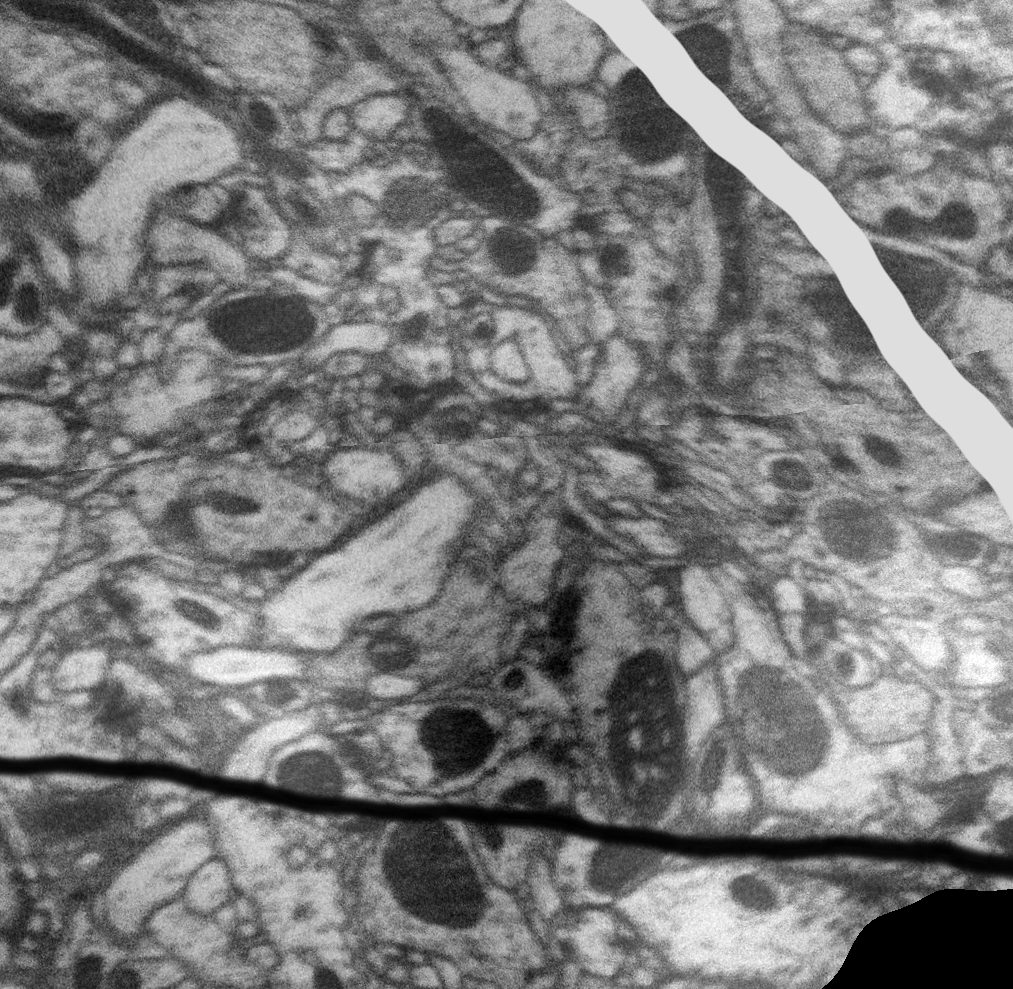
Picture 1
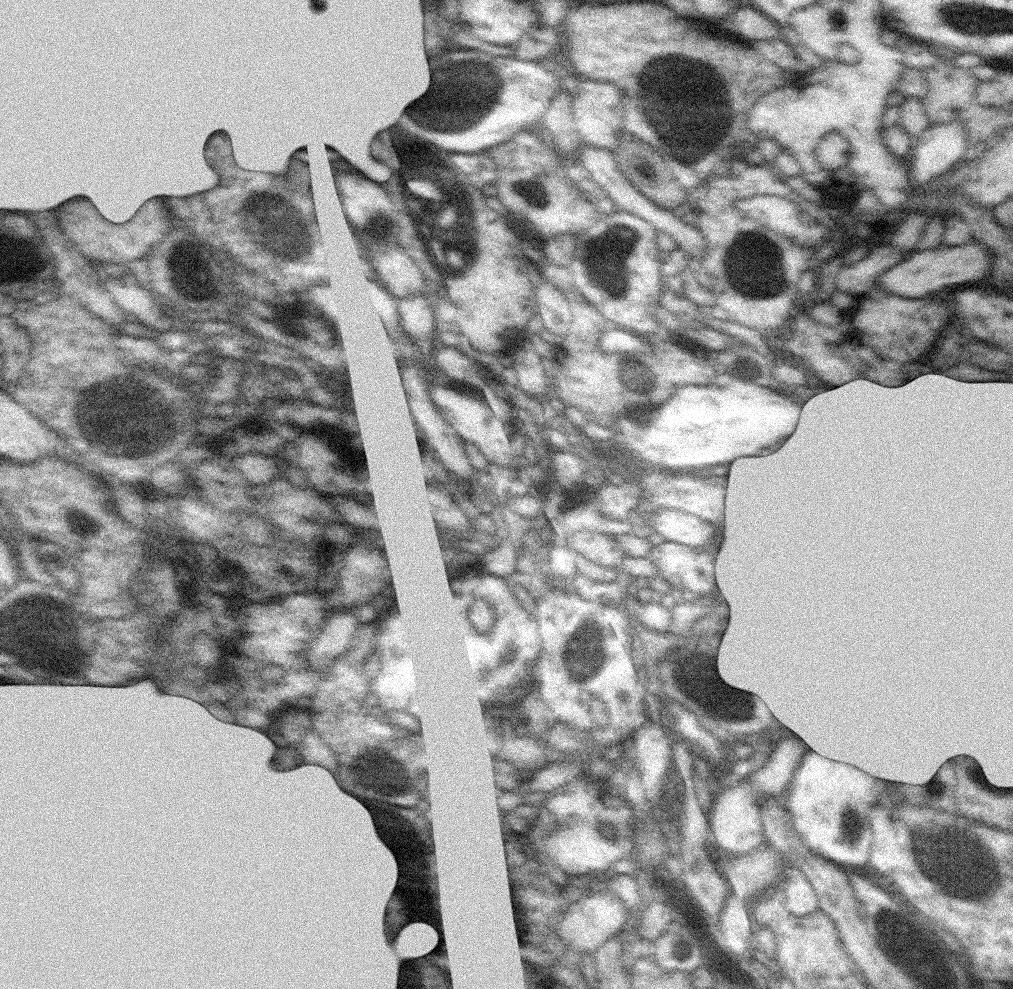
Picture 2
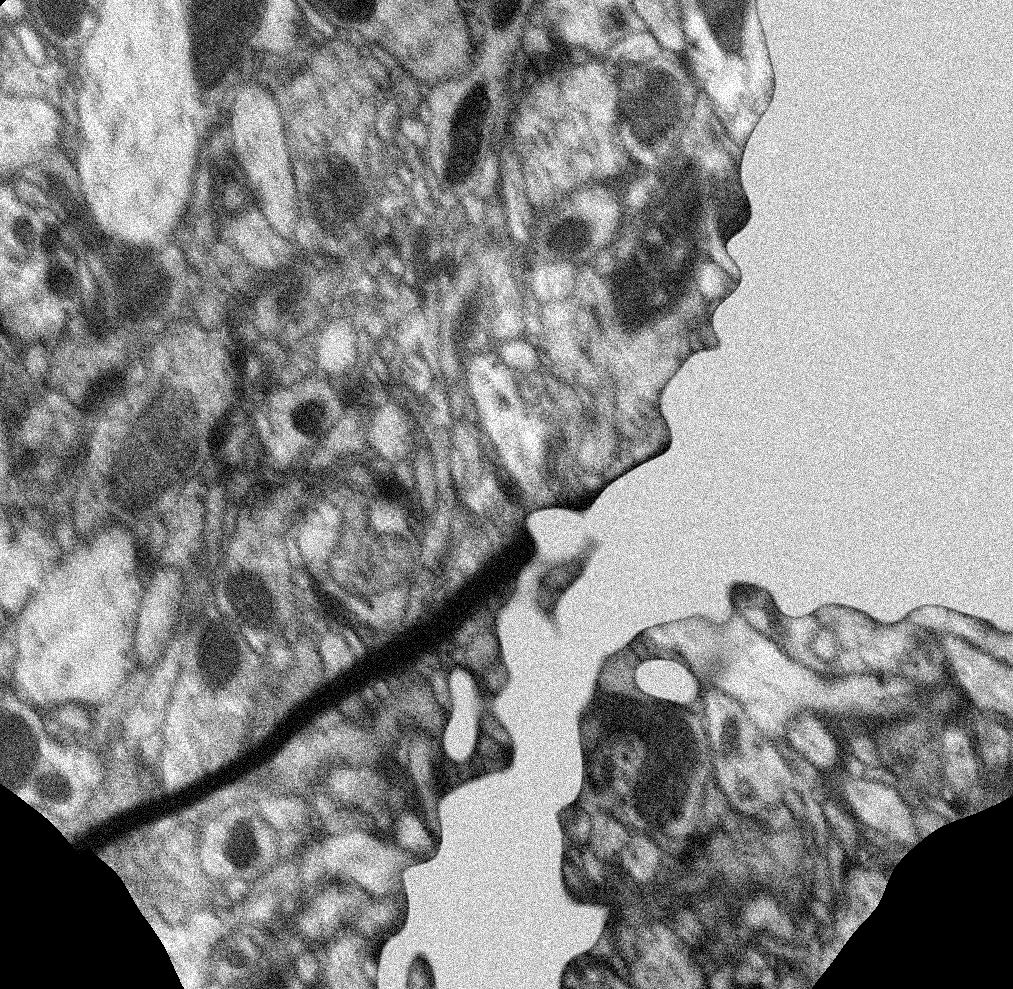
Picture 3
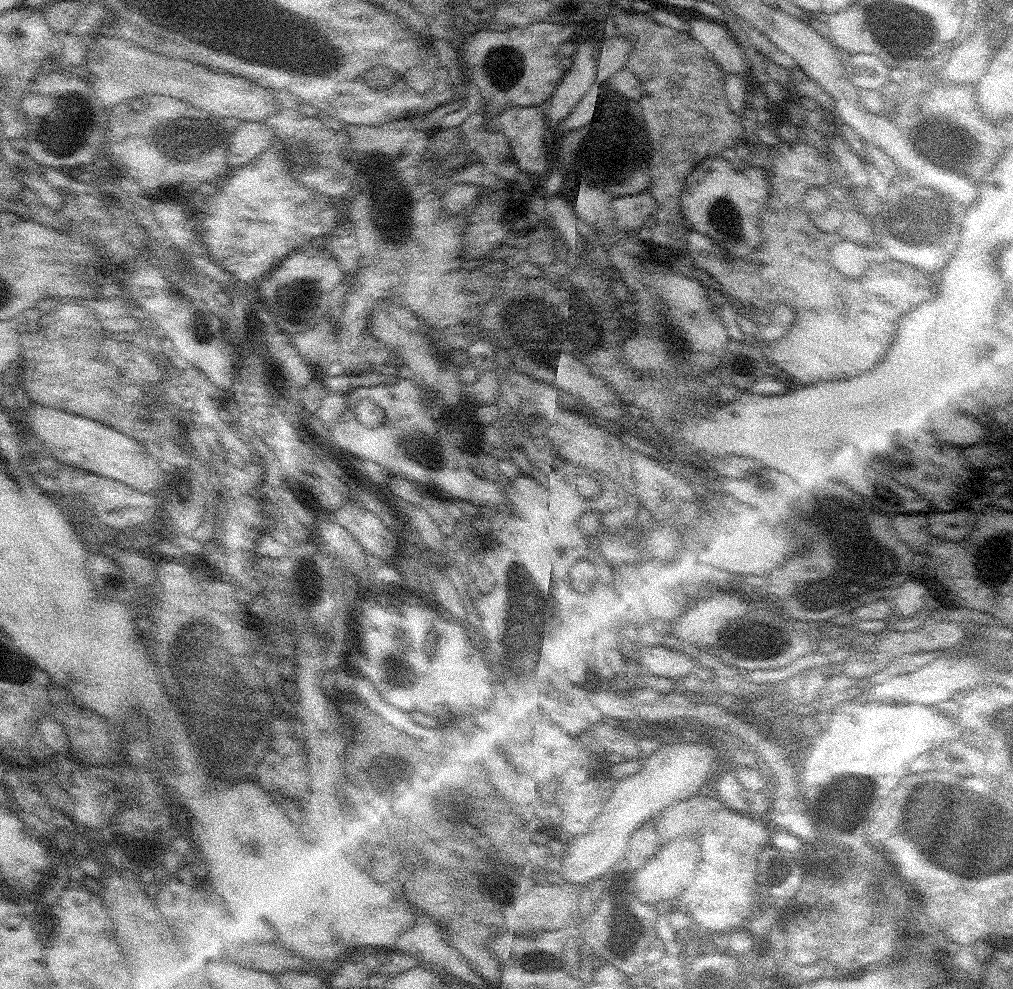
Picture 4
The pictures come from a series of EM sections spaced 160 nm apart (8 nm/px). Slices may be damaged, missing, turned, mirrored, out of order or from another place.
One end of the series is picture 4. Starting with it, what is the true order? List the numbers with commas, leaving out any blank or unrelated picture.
4, 3, 2, 1

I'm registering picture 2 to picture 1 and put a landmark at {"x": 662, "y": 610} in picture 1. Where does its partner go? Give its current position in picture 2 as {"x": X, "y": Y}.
{"x": 454, "y": 339}

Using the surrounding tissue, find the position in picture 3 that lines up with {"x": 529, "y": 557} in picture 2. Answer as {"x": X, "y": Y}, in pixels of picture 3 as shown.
{"x": 456, "y": 552}

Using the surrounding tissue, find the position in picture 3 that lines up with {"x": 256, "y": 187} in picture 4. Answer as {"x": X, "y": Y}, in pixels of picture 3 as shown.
{"x": 603, "y": 97}

